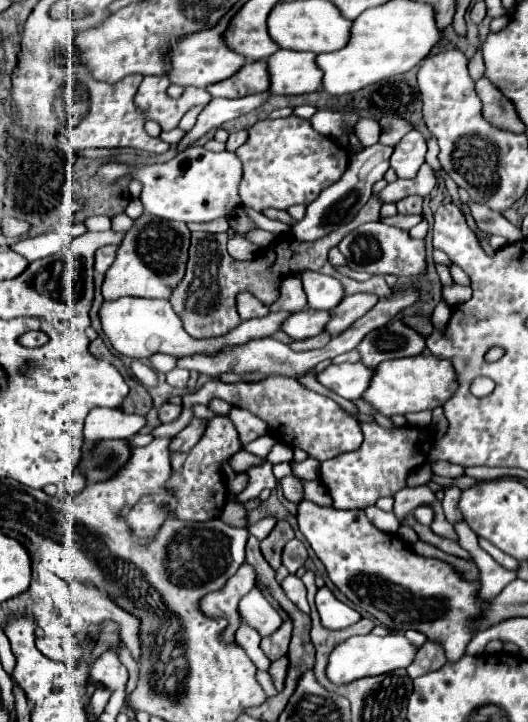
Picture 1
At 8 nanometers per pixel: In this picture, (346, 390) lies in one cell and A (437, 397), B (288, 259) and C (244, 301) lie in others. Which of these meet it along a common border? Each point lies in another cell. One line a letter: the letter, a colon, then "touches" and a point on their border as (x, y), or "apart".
A: touches (369, 383)
B: apart
C: apart

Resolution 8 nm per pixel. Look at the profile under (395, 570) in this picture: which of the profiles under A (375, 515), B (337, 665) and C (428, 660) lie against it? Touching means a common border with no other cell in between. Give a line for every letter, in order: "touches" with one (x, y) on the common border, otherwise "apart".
A: touches (374, 525)
B: touches (396, 631)
C: touches (439, 644)

